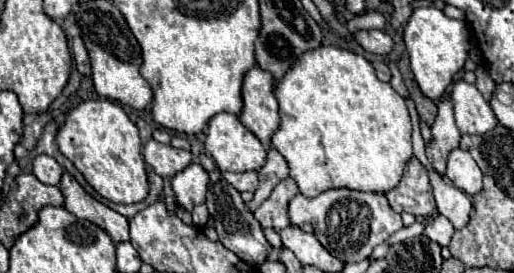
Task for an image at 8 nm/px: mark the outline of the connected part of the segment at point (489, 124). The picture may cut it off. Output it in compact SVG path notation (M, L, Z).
M457 80L451 88L451 96L461 134L485 134L497 126L493 110L473 84Z

